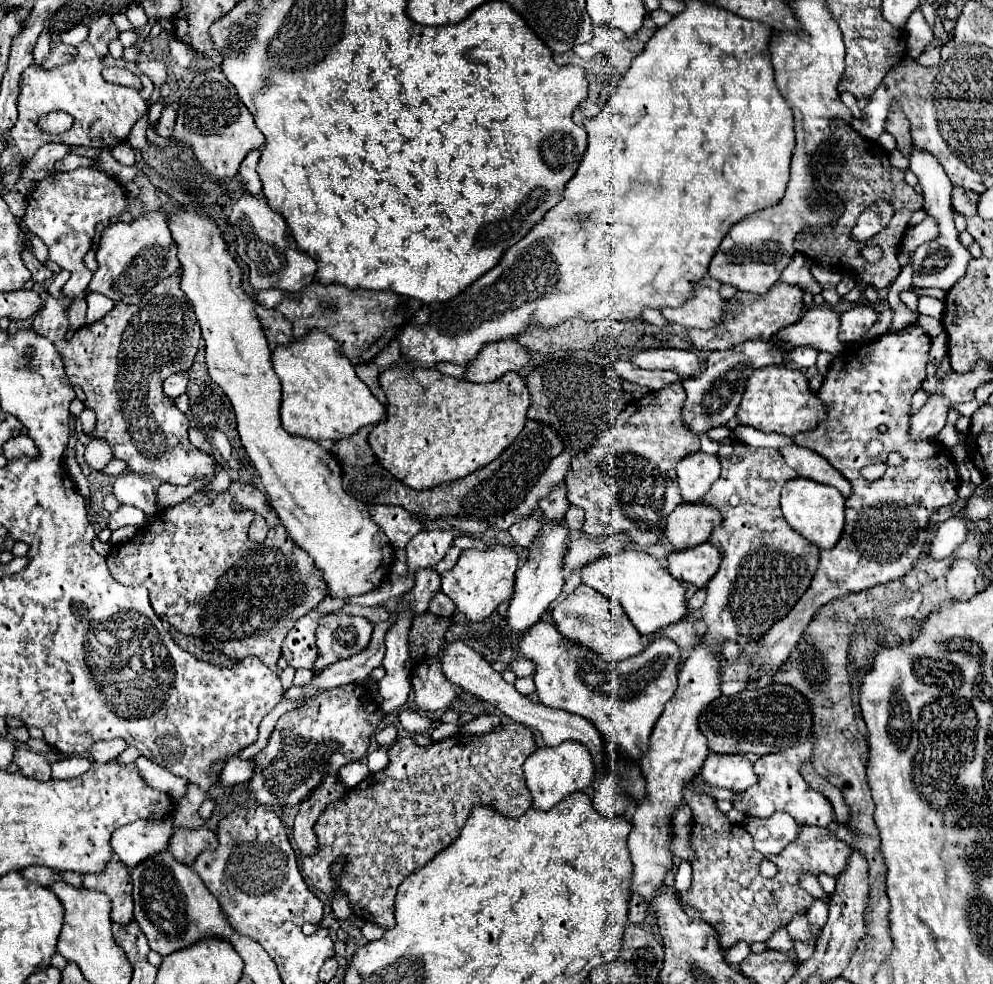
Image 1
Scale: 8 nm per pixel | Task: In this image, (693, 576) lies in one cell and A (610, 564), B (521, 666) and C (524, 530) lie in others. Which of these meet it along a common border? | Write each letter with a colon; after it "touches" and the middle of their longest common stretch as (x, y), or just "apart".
A: touches (671, 574)
B: apart
C: apart

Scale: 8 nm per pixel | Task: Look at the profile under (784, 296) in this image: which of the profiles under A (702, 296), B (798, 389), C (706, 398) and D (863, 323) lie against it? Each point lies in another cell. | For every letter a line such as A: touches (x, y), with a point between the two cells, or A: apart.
A: touches (713, 326)
B: apart
C: touches (739, 344)
D: apart

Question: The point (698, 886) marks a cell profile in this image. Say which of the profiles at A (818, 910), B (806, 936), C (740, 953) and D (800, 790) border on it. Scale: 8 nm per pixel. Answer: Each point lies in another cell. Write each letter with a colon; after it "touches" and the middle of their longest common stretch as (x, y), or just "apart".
A: touches (810, 905)
B: touches (794, 917)
C: touches (734, 945)
D: touches (814, 825)

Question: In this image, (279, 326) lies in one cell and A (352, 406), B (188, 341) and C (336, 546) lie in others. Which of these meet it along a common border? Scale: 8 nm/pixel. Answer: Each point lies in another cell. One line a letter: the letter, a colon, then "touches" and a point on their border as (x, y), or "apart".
A: touches (284, 345)
B: apart
C: touches (262, 327)

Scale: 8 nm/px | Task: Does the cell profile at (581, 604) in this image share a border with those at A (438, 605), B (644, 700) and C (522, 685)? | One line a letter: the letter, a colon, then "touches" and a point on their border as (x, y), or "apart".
A: apart
B: touches (591, 650)
C: apart

